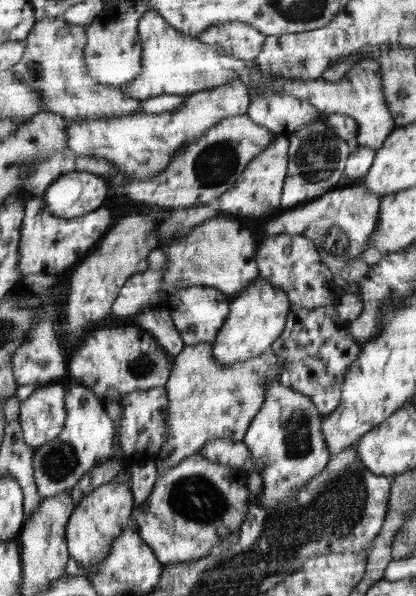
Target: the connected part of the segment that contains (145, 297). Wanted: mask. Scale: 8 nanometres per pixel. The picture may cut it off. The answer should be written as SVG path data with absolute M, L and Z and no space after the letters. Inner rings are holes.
M161 247L152 250L147 257L148 267L139 274L131 275L120 288L111 313L118 317L138 314L143 305L153 305L159 299L163 282L163 267L168 256Z

